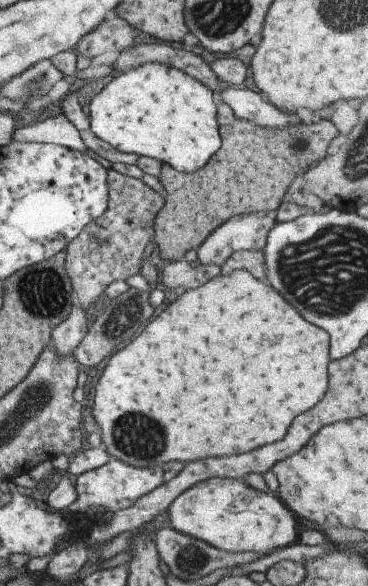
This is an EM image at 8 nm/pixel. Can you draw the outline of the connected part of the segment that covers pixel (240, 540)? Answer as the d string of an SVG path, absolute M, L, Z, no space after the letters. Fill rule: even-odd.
M207 479L186 489L167 508L171 527L231 553L267 553L298 542L297 521L277 494L263 493L244 480Z

